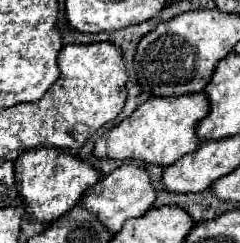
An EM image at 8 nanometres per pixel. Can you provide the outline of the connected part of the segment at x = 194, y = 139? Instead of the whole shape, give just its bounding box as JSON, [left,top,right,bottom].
[94,92,210,166]

